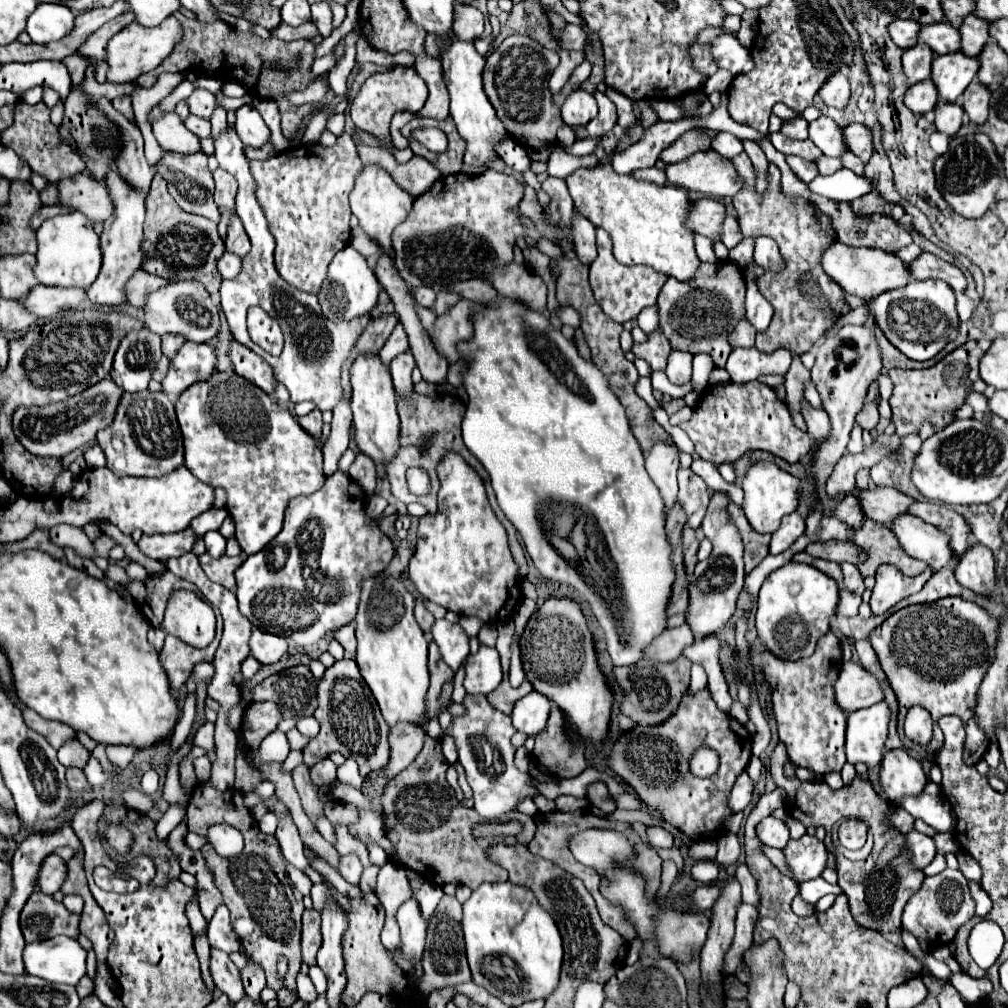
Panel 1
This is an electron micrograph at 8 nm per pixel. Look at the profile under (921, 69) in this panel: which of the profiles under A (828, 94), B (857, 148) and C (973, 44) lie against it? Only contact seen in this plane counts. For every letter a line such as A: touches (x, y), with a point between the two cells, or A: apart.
A: apart
B: apart
C: apart

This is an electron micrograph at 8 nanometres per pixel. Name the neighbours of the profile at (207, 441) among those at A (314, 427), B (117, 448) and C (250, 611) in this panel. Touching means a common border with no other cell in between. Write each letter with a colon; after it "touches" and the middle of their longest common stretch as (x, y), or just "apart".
A: touches (304, 429)
B: touches (180, 431)
C: touches (284, 514)

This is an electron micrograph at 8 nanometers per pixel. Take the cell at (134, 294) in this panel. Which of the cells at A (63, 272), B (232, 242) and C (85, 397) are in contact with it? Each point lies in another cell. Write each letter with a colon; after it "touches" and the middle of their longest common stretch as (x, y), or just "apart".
A: apart
B: apart
C: apart

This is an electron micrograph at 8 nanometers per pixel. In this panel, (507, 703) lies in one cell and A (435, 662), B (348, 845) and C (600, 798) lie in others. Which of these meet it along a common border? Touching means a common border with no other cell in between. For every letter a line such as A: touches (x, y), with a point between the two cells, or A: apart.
A: apart
B: apart
C: apart

